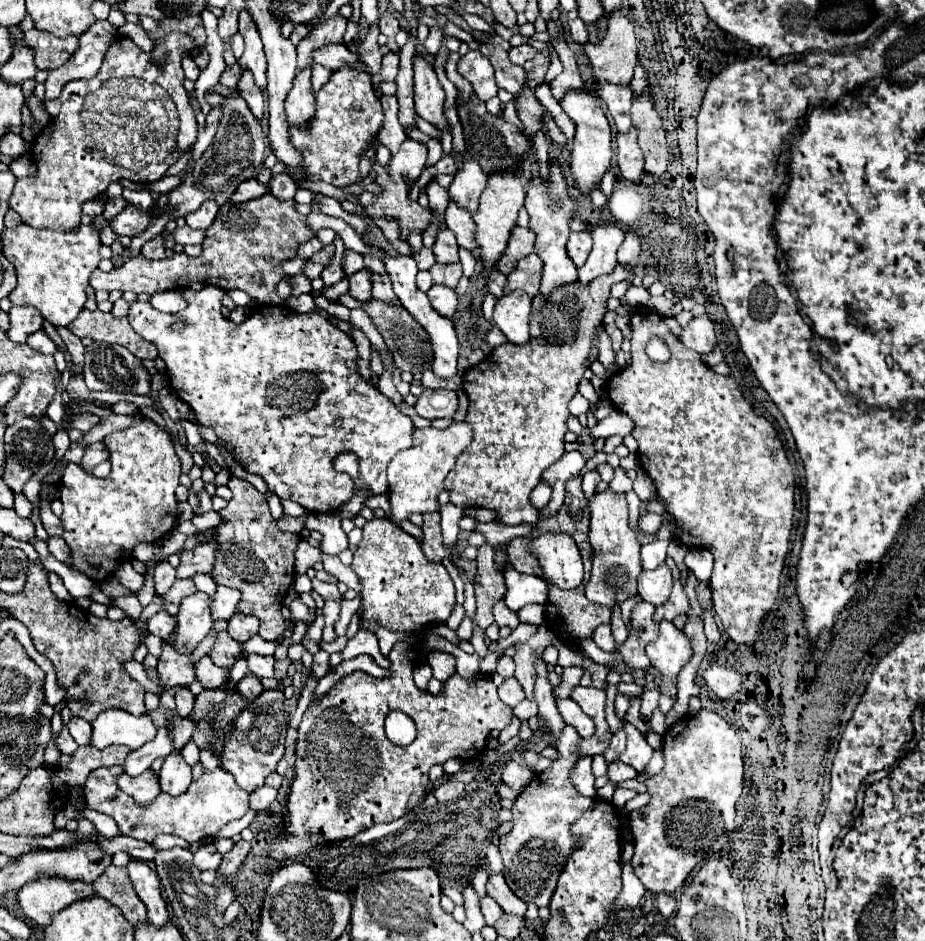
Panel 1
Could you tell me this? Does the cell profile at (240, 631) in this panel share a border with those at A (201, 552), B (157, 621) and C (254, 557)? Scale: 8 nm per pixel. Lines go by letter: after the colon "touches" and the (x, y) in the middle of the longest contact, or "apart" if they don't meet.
A: apart
B: apart
C: touches (251, 615)

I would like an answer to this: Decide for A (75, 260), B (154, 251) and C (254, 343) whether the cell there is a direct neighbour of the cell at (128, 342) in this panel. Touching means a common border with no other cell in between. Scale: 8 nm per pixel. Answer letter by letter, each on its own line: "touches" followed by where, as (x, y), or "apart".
A: touches (75, 317)
B: apart
C: touches (143, 337)

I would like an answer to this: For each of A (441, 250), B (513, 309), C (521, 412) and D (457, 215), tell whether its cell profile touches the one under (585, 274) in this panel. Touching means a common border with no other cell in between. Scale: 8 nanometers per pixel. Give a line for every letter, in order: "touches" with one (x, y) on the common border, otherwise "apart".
A: apart
B: apart
C: touches (597, 276)
D: apart

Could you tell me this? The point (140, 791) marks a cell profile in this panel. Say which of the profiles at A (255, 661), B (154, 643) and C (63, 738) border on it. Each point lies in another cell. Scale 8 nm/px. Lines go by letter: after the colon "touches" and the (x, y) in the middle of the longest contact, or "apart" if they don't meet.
A: apart
B: apart
C: apart

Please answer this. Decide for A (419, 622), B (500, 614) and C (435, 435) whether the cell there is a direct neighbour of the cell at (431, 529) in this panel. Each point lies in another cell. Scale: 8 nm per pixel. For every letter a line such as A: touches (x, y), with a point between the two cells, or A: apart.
A: touches (426, 557)
B: apart
C: touches (430, 511)

